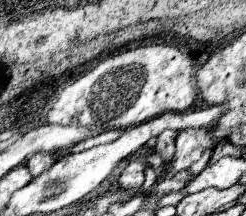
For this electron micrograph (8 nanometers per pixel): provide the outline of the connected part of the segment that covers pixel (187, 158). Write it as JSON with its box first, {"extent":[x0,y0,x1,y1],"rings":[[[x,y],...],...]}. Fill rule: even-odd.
{"extent":[157,128,213,182],"rings":[[[205,128],[199,130],[181,130],[177,136],[177,150],[173,160],[163,168],[157,182],[175,176],[177,172],[189,172],[191,178],[197,176],[209,162],[213,154],[213,138]]]}

